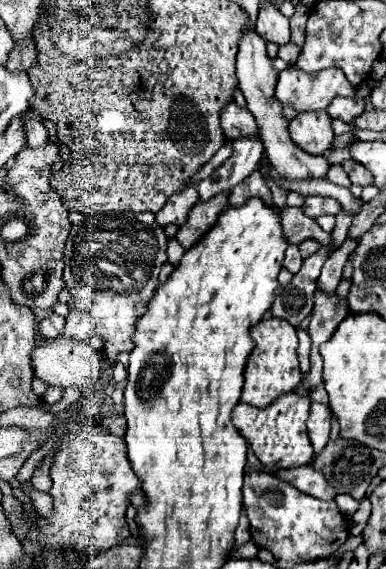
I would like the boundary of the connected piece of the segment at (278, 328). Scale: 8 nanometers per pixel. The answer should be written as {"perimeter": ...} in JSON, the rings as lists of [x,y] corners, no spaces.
{"perimeter":[[[276,317],[256,323],[250,329],[250,335],[254,339],[256,347],[254,347],[252,355],[248,357],[248,365],[246,365],[246,373],[244,373],[244,389],[242,389],[240,401],[246,405],[252,405],[252,407],[268,407],[280,395],[294,391],[302,379],[300,369],[298,369],[298,353],[296,353],[298,335],[296,335],[296,329],[288,321],[276,319]]]}

